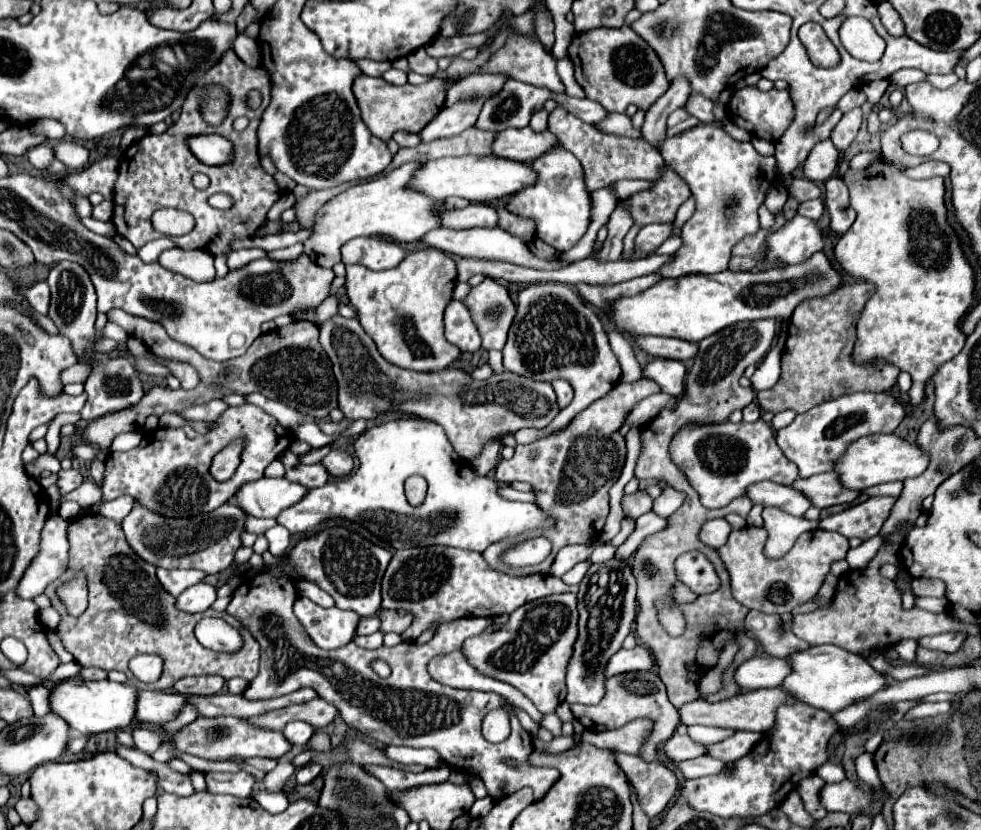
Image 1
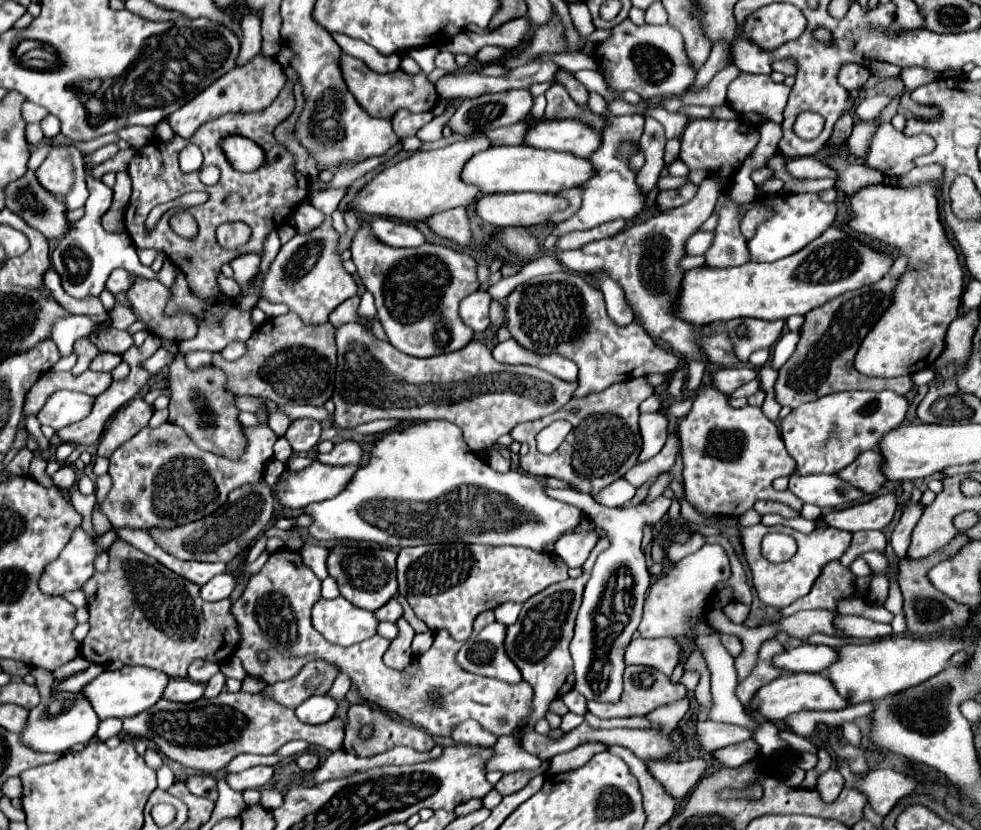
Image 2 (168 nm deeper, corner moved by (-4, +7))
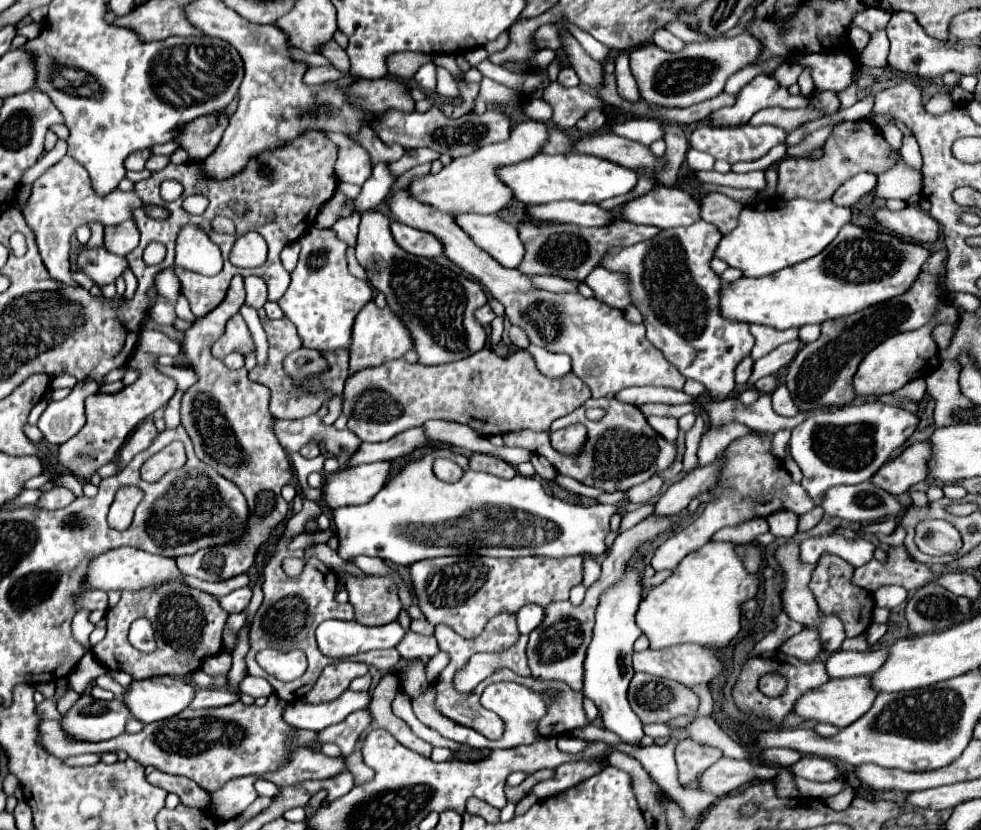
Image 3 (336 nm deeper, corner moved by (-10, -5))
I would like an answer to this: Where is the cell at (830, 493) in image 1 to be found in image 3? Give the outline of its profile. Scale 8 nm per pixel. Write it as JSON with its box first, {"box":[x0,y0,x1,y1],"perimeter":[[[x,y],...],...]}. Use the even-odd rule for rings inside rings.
{"box":[871,440,931,496],"perimeter":[[[929,440],[911,444],[897,458],[889,460],[871,482],[881,486],[895,496],[907,492],[913,484],[925,480],[929,476],[929,460],[931,460],[931,444]]]}

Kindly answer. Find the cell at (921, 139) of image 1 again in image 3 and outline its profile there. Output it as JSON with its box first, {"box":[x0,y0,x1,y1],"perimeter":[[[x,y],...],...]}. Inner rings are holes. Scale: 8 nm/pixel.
{"box":[877,158,921,200],"perimeter":[[[897,158],[897,164],[877,178],[877,196],[879,198],[897,198],[909,200],[909,196],[921,192],[921,172],[913,170]]]}

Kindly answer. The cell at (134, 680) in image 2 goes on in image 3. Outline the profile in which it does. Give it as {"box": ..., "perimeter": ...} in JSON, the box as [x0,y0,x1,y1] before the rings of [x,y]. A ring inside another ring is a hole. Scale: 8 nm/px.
{"box":[123,676,195,724],"perimeter":[[[153,676],[131,682],[123,700],[137,720],[151,724],[177,716],[191,704],[193,696],[195,688],[183,678]]]}

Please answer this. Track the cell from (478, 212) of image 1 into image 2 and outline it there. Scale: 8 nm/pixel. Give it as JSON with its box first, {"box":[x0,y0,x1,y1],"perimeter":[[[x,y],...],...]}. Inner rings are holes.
{"box":[475,192,567,226],"perimeter":[[[519,192],[519,194],[487,194],[475,202],[475,212],[483,222],[493,226],[537,226],[545,224],[547,216],[567,202],[551,194]]]}

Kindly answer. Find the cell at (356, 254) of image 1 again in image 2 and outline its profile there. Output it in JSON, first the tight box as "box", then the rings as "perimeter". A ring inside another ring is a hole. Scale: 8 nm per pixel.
{"box":[371,218,425,248],"perimeter":[[[377,218],[371,224],[371,232],[379,242],[391,248],[415,248],[425,242],[423,234],[415,228],[415,224],[403,222],[403,220]]]}

